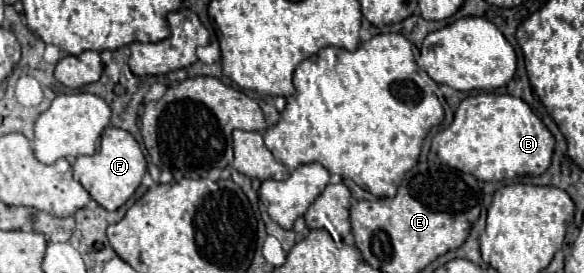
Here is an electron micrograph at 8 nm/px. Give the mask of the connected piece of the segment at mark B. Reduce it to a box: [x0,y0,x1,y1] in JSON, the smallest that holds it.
[431,95,555,181]

